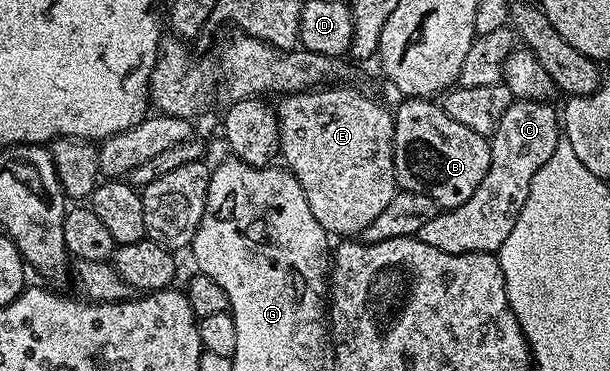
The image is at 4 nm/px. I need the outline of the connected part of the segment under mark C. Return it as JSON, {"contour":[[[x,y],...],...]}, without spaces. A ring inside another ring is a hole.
{"contour":[[[517,99],[513,101],[502,121],[498,121],[496,131],[490,136],[492,145],[492,164],[482,177],[482,185],[474,189],[474,197],[457,207],[441,210],[435,217],[428,219],[426,225],[418,232],[418,237],[442,253],[482,253],[483,251],[499,252],[500,247],[510,237],[522,205],[530,193],[534,173],[550,161],[550,153],[560,144],[562,123],[553,104],[538,99]]]}

